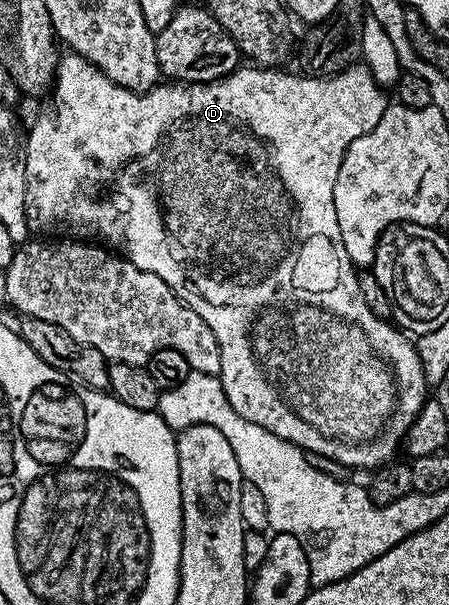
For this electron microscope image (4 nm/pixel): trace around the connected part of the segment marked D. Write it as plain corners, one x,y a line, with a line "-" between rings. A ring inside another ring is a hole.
66,53
59,58
56,74
52,80
52,96
54,95
54,112
51,115
42,115
25,136
26,144
26,224
31,233
38,237
65,237
70,241
97,241
110,249
117,249
125,258
129,259
132,265
144,269
148,273
156,273
164,285
168,285
176,293
176,297
186,303
203,321
212,329
216,341
220,345
220,376
222,388
228,397
228,405
244,417
244,421
252,421
252,425
260,425
276,437
287,439
289,443
295,443
307,453
323,455
332,461
342,463
346,467
355,469
377,469
393,460
394,455
403,446
404,440
409,436
410,426
414,424
415,417
420,413
422,404
428,398
428,384
424,377
422,362
418,356
418,349
415,340
407,332
399,329
393,322
376,317
368,305
365,304
364,297
361,296
358,275
351,259
344,257
342,249
342,238
340,237
340,221
336,221
336,205
334,204
334,190
336,189
336,177
340,173
340,165
344,161
344,153
356,137
364,137
372,129
376,129
376,121
384,117
388,106
386,100
387,92
372,77
372,73
364,65
351,65
345,71
339,71
337,75
324,75
321,77
311,77
309,74
289,75
286,69
267,69
259,65
239,66
237,70
222,79
214,79
209,83
191,83
189,85
181,81
166,81
161,85
155,85
149,91
130,91
126,87
116,85
106,74
96,65
92,65
84,57
73,53

